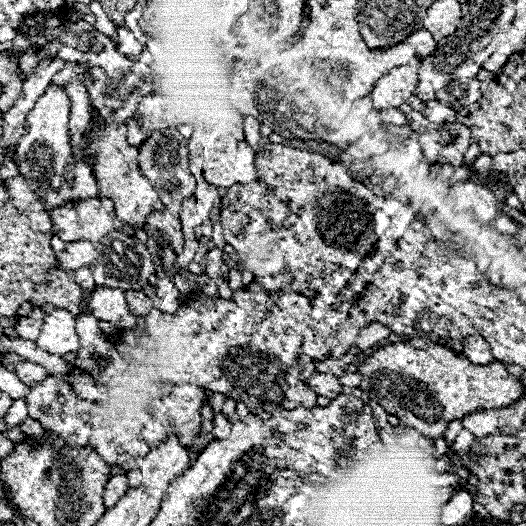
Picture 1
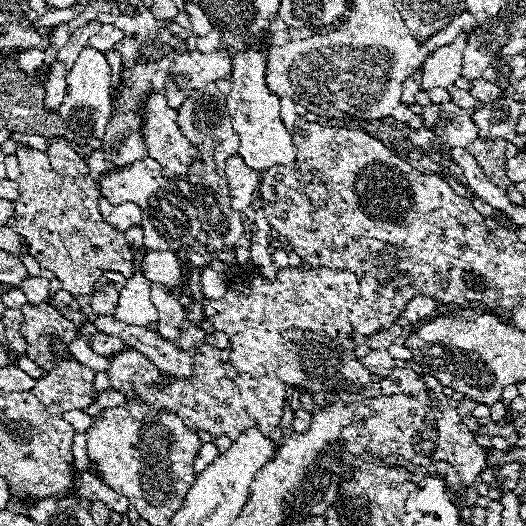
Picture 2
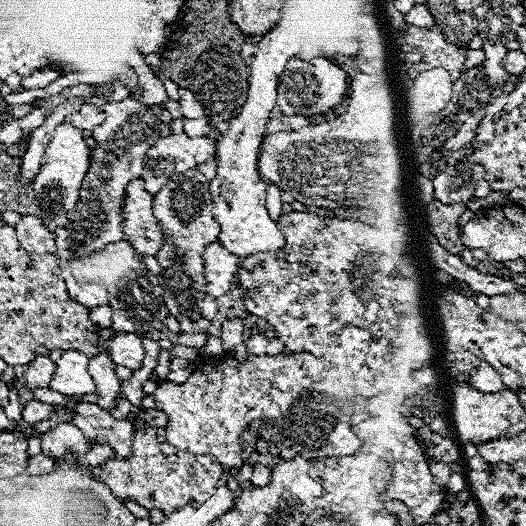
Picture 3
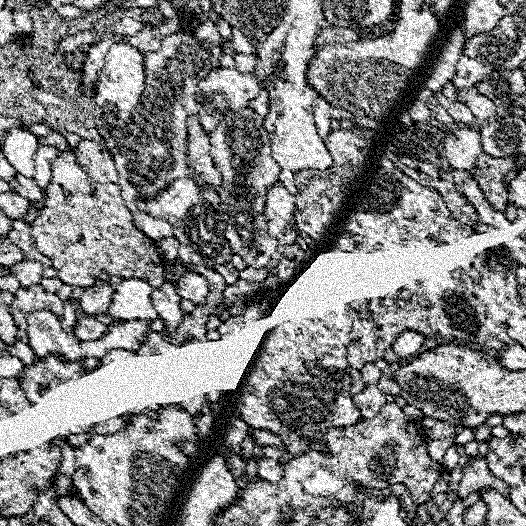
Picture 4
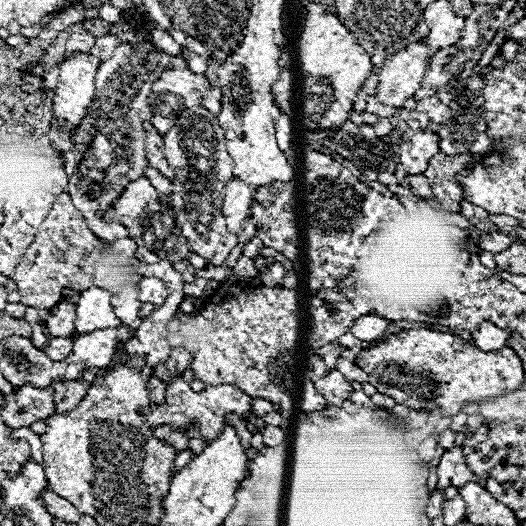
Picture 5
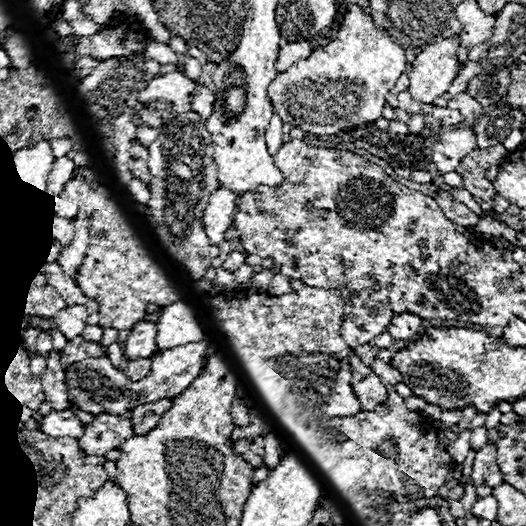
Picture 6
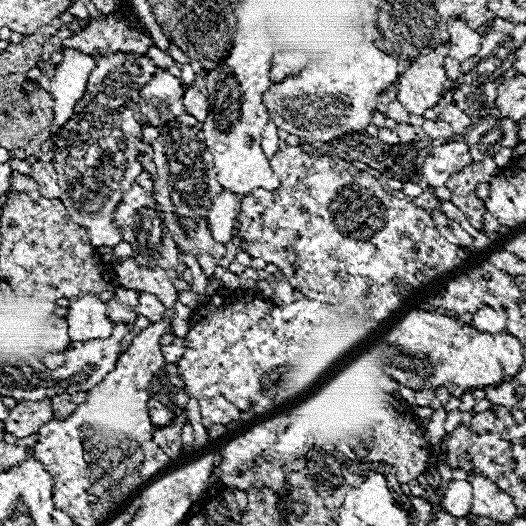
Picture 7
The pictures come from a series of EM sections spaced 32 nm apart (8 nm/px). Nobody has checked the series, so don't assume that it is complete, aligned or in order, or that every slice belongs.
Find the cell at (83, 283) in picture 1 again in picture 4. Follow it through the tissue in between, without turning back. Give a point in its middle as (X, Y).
(169, 250)

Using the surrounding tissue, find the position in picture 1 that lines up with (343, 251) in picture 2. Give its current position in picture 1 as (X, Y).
(298, 273)

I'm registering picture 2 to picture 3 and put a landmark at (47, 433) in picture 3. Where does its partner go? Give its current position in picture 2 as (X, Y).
(113, 363)

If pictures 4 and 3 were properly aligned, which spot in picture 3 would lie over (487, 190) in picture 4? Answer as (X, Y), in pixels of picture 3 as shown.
(438, 234)

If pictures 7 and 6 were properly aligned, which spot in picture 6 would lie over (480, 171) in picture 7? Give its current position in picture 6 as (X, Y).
(489, 153)

